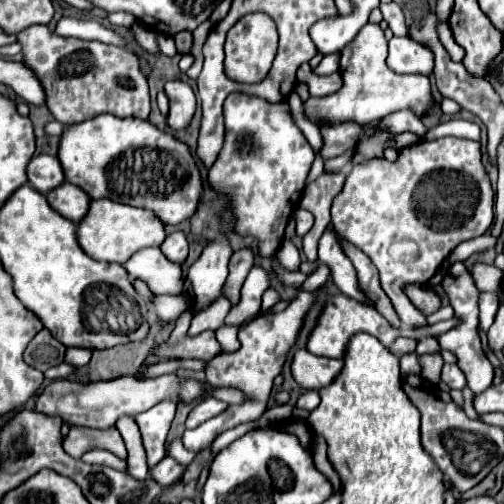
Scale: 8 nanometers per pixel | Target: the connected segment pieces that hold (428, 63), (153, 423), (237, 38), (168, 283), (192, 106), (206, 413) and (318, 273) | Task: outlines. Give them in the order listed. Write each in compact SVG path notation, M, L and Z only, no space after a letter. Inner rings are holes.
M392 37L388 45L390 45L390 55L388 55L390 69L394 69L396 73L432 75L434 55L430 49L406 37Z
M164 399L152 409L136 415L136 423L140 425L142 437L144 437L144 447L148 453L148 465L150 469L164 459L166 455L166 435L170 429L170 423L176 413L176 399Z
M250 13L244 15L230 31L226 39L226 73L230 79L236 79L240 83L256 83L262 81L262 77L268 73L274 57L276 57L276 41L278 31L266 13Z
M148 247L134 253L126 263L124 269L130 277L142 279L148 283L150 291L156 295L180 295L182 281L180 281L180 265L168 261L160 247Z
M170 81L166 83L166 95L170 99L170 113L166 119L166 125L174 131L182 131L190 125L194 111L196 111L196 97L190 85L182 81Z
M210 395L204 397L202 403L196 405L196 407L190 411L190 415L188 415L188 419L186 419L186 429L198 427L202 421L216 417L216 415L222 413L226 407L228 407L226 403L222 403L222 401L214 399L214 397L210 397Z
M320 265L312 275L308 275L308 279L306 279L298 289L300 289L300 291L316 291L328 277L330 277L330 275L328 275L328 267Z

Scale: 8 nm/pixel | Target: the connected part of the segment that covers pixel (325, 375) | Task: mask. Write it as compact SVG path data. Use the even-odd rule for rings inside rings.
M296 349L292 359L292 377L304 389L320 389L328 385L342 369L342 359L318 357L306 349Z

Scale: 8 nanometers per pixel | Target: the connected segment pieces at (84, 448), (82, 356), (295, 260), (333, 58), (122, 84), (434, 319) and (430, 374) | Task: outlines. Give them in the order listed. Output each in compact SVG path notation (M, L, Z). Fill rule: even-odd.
M72 427L64 439L64 451L74 459L80 459L91 449L105 449L126 457L126 445L116 427L92 429L92 427Z
M70 347L70 349L66 351L66 359L64 359L64 361L70 363L70 365L74 365L74 367L84 367L84 365L88 365L90 357L92 357L92 351L90 351L90 349Z
M284 240L277 251L277 258L280 264L289 271L297 271L301 264L298 249L290 240Z
M338 53L326 55L326 57L320 61L320 65L312 69L312 73L316 73L316 75L330 75L330 73L336 73L336 71L338 71L338 61L340 61Z
M30 25L16 35L22 45L24 65L32 69L44 87L46 107L62 125L80 123L100 113L116 117L148 119L150 95L146 77L140 73L138 57L122 47L106 45L102 41L84 41L74 37L60 37L46 25Z
M443 305L437 312L426 317L428 325L448 320L454 316L454 310L450 305Z
M430 353L430 355L418 355L418 361L422 365L422 377L434 385L440 383L440 369L444 365L440 353Z

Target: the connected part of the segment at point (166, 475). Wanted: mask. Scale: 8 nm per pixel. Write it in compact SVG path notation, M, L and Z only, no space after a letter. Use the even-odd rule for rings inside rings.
M158 463L154 469L152 469L152 477L156 481L160 481L160 485L172 485L174 481L178 481L184 473L184 465L180 463Z

